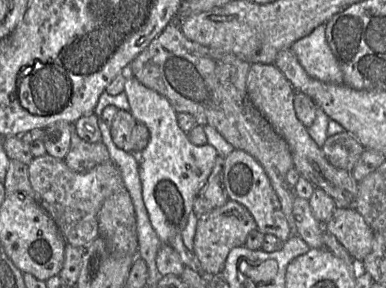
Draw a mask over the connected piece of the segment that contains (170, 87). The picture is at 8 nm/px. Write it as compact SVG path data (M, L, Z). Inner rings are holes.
M173 21L136 56L128 67L130 73L140 83L164 96L177 113L189 113L195 118L197 124L212 126L235 149L249 153L262 165L280 200L282 210L291 228L291 234L293 234L295 219L292 208L294 197L297 195L286 180L288 170L294 167L291 151L285 139L276 132L248 96L246 79L250 66L250 63L232 53L188 40L182 34L178 23Z

